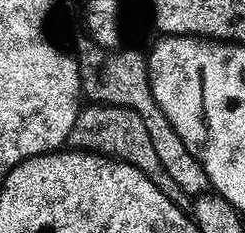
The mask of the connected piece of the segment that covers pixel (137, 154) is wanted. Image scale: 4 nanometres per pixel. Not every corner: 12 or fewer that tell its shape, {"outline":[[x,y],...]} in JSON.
{"outline":[[84,105],[66,145],[133,164],[171,202],[177,188],[145,120],[130,108]]}

